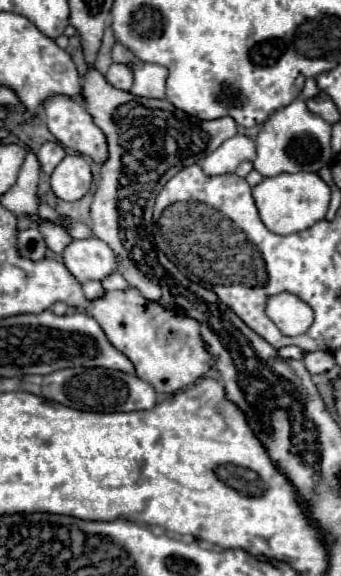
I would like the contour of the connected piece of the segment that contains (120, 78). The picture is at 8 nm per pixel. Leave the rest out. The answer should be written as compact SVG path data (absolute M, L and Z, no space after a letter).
M114 63L108 73L106 73L106 81L116 87L116 89L122 89L122 91L128 91L132 87L132 71L130 67L126 65L120 65L120 63Z

